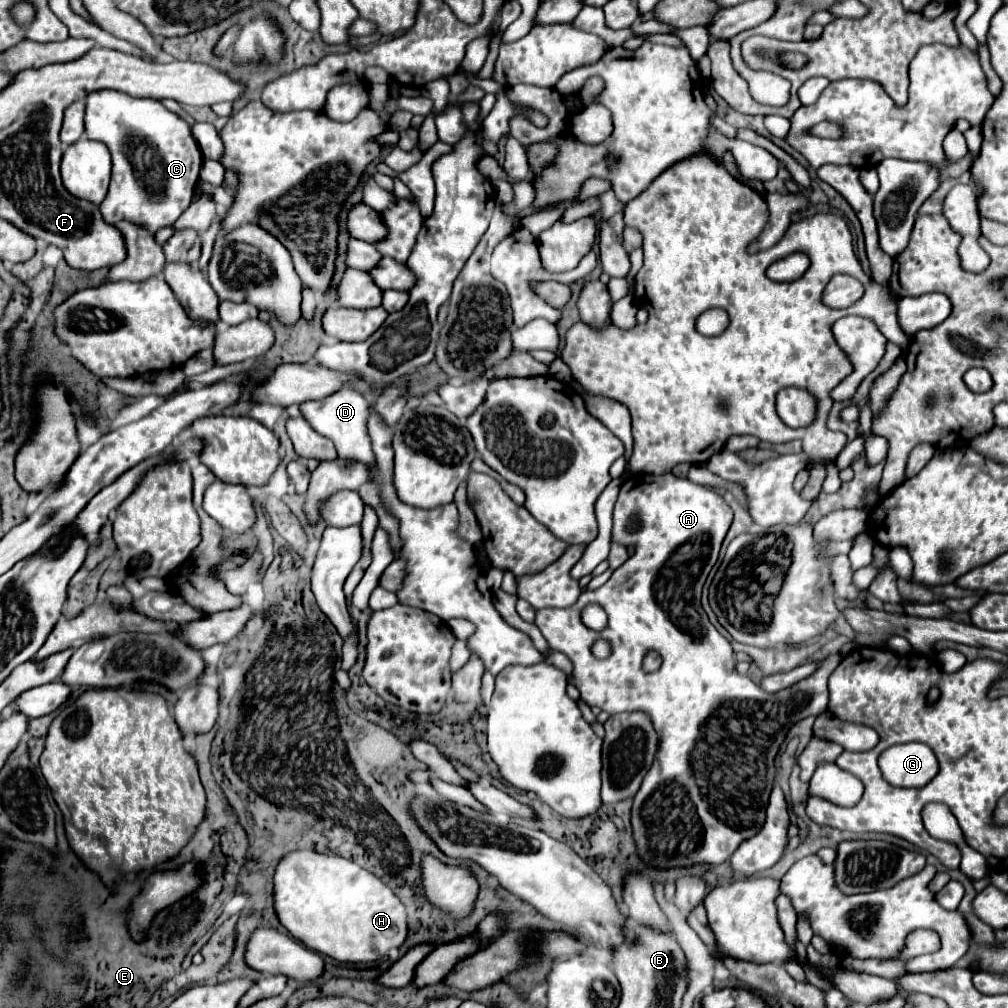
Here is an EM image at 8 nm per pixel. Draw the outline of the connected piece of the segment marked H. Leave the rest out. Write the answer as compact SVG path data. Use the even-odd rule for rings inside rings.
M296 850L286 854L274 874L274 906L280 924L308 948L344 964L376 962L390 948L400 948L408 938L406 908L400 898L380 882L372 872L334 854L318 854L312 850Z

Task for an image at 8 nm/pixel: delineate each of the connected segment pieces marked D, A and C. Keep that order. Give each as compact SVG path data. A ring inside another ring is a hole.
M354 388L336 390L334 394L326 396L326 398L308 400L300 406L300 412L304 414L304 418L308 418L308 424L312 424L312 428L316 428L316 432L324 434L326 438L332 438L332 442L336 444L336 450L342 458L360 460L368 466L368 470L372 470L374 454L372 454L372 446L368 444L368 434L366 434L368 402L358 390L354 390Z
M670 472L660 476L630 476L622 484L614 508L612 542L634 546L636 552L626 564L614 570L604 586L596 592L582 592L578 581L570 579L570 570L580 560L586 544L568 546L556 562L542 572L518 576L516 584L518 598L524 598L538 610L536 626L550 648L566 654L574 664L572 684L580 690L580 698L588 706L598 706L610 716L646 712L654 724L658 752L642 788L634 796L632 838L638 858L646 866L658 870L690 868L698 864L718 866L764 826L760 818L756 824L740 824L736 828L716 822L716 818L708 814L708 802L700 798L698 786L692 786L688 762L688 756L700 738L700 724L704 724L720 704L738 698L736 694L742 692L744 700L766 702L772 698L756 684L752 686L752 680L746 678L744 690L742 686L734 688L738 676L732 646L712 626L700 604L702 586L718 560L730 524L730 506L720 494L706 486L688 478L678 478ZM632 516L640 516L642 528L638 532L626 532L626 520ZM592 602L602 606L608 616L608 624L602 632L596 632L582 622L582 610ZM598 638L612 642L612 656L606 660L596 660L590 652ZM648 650L656 650L662 656L662 666L652 674L642 670L642 658Z
M120 90L90 92L86 96L84 124L86 136L104 142L112 154L112 180L108 194L100 204L104 220L114 224L118 220L130 220L140 226L148 226L152 232L174 224L190 206L190 198L198 184L200 166L204 162L190 124L154 98L134 98ZM136 144L146 146L146 150L152 150L154 154L154 162L142 160L142 170L154 180L154 190L148 190L144 180L136 176L136 168L130 160Z

